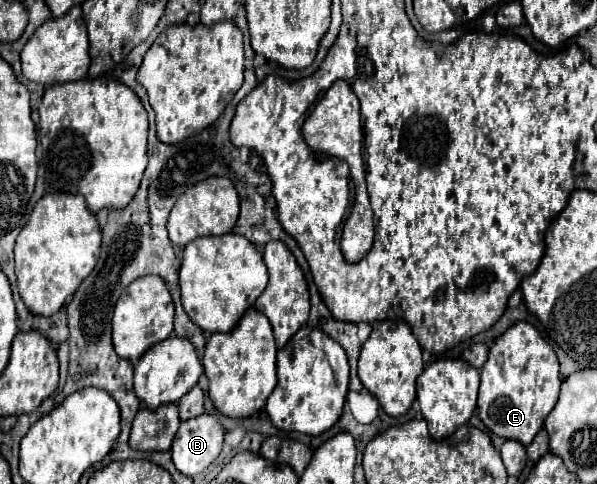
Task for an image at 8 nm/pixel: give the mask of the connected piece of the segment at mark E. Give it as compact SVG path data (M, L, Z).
M529 322L509 326L491 346L489 360L481 368L481 388L477 412L483 424L497 436L519 440L529 446L533 436L559 398L561 374L555 350L541 338L539 330Z

